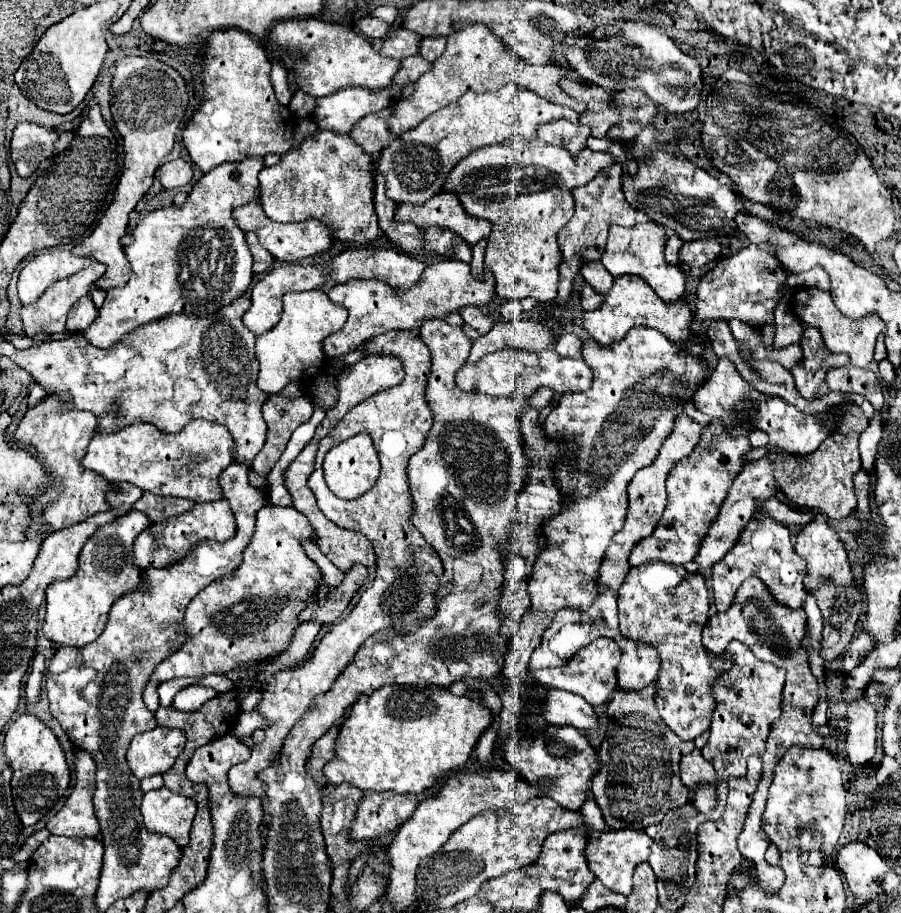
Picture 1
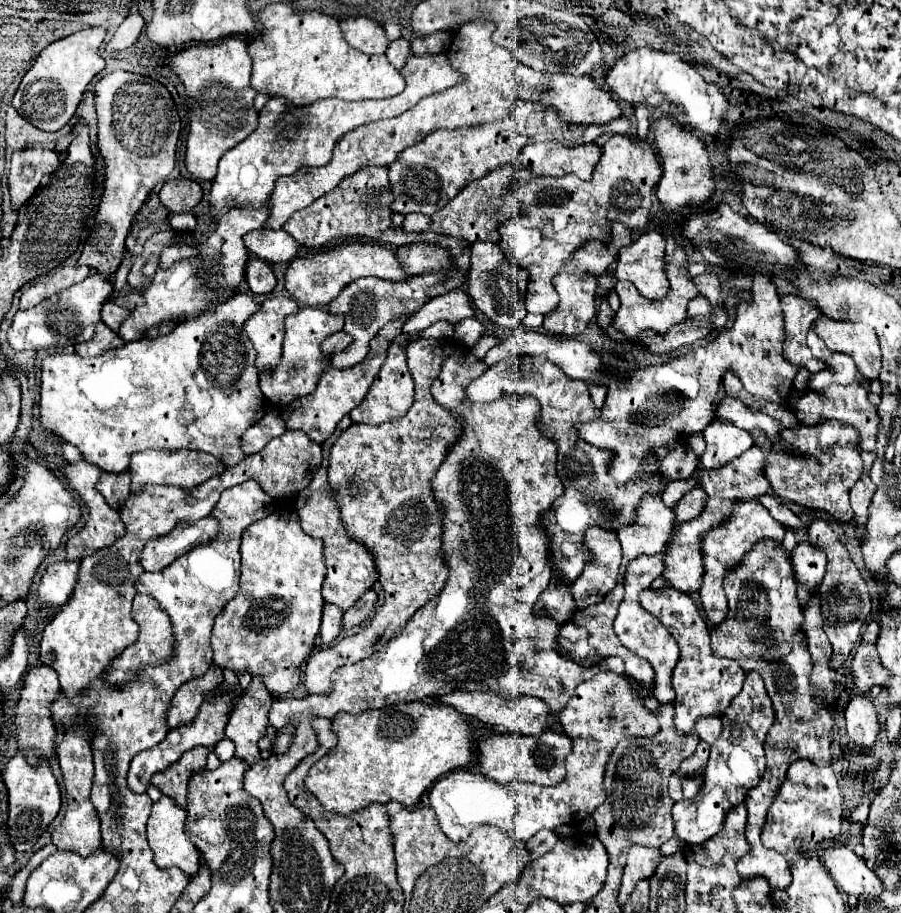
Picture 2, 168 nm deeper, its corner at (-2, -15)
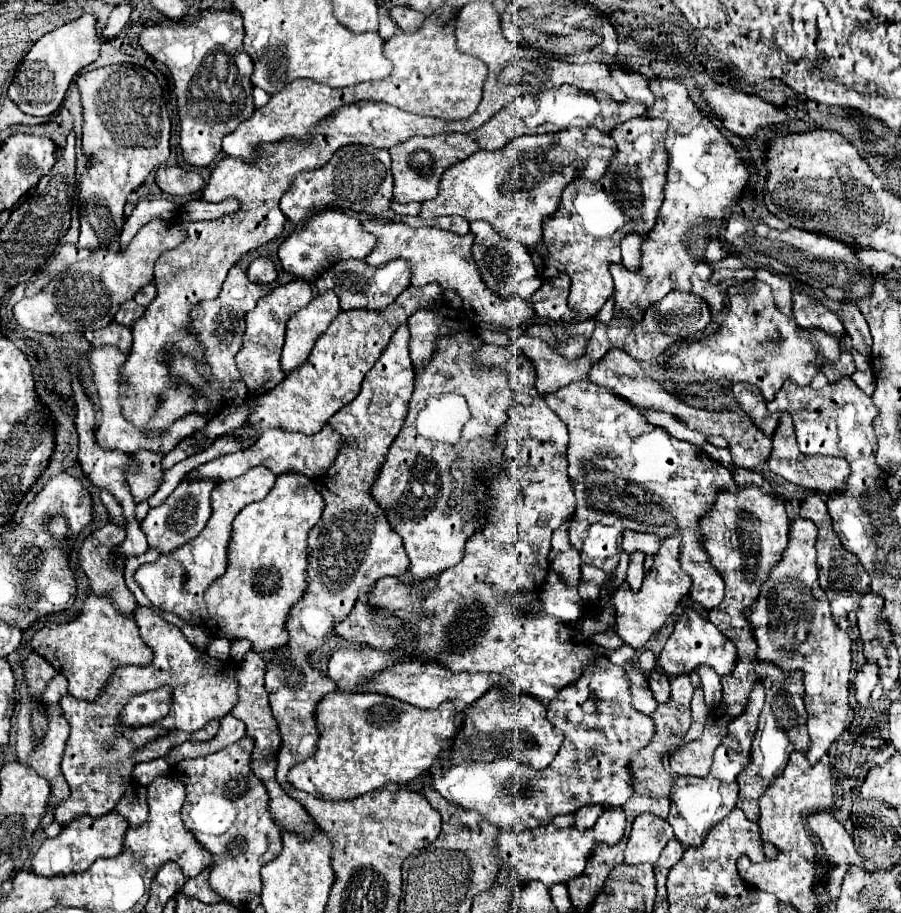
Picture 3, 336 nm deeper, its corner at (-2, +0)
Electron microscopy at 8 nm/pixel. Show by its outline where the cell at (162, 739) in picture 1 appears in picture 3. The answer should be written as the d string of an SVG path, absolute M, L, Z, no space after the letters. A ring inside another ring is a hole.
M139 606L135 612L135 622L141 630L141 638L155 652L153 664L145 668L119 668L117 672L113 672L109 686L95 702L77 700L73 696L63 696L59 702L63 716L71 726L71 734L65 744L65 754L61 762L65 780L71 788L71 796L55 810L55 820L61 826L83 814L99 818L103 814L109 814L117 806L117 802L133 782L131 772L135 764L131 758L139 746L173 728L187 732L201 730L207 722L227 716L237 702L237 684L233 678L233 666L229 662L215 660L207 652L199 652L197 648L193 648L177 626L159 618L151 608ZM161 686L169 686L173 692L173 704L165 718L139 728L127 728L117 720L129 698L141 694L141 688Z

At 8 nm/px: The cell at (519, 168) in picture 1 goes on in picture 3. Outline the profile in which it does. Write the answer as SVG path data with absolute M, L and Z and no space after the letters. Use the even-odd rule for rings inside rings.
M633 118L617 126L611 138L617 142L617 160L609 166L603 180L613 180L607 188L609 196L603 200L591 200L589 204L589 184L585 186L585 204L571 200L567 212L559 204L557 214L549 216L543 224L543 242L539 248L529 250L541 278L551 278L557 274L567 274L571 278L568 304L583 316L593 318L614 291L609 272L611 262L621 262L619 244L629 234L647 236L657 220L657 212L663 204L663 188L667 178L667 150L665 150L667 124L663 118ZM557 244L557 256L547 252L547 246Z

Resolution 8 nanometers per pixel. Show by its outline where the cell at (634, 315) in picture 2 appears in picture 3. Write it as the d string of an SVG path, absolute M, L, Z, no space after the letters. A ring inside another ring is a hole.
M665 78L650 81L655 101L648 108L648 118L665 118L669 124L665 148L669 154L669 172L665 184L665 200L657 216L657 224L641 246L641 264L635 272L623 264L609 264L615 284L613 314L627 314L641 322L649 304L661 300L671 290L691 290L691 276L709 280L711 264L723 260L729 252L723 246L725 220L733 214L741 194L749 184L749 170L741 162L739 152L721 134L721 130L695 106L687 88Z

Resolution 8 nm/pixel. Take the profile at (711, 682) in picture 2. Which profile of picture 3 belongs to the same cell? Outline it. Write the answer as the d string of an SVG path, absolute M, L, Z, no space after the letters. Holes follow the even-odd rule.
M685 608L675 624L675 630L671 638L667 640L665 648L659 654L657 664L661 670L669 676L679 676L679 674L689 674L693 672L699 664L711 664L719 676L727 676L733 670L733 664L737 662L737 650L733 648L733 642L727 640L725 634L719 632L717 626L709 624L707 618L703 618L699 612Z

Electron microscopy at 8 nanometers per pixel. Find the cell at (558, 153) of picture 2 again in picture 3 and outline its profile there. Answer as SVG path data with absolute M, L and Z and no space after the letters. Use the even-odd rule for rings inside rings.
M597 128L517 136L499 150L479 150L447 168L439 182L437 198L421 204L421 216L439 218L457 214L467 222L485 220L499 236L531 248L543 238L541 226L545 218L557 212L565 184L575 178L599 182L615 154L617 146L613 138Z

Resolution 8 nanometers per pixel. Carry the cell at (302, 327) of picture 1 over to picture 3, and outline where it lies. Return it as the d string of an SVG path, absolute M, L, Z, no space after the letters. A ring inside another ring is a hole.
M327 290L325 294L317 294L305 308L289 318L285 346L281 354L281 366L285 374L293 372L307 360L317 338L329 328L339 312L341 308L337 296Z

